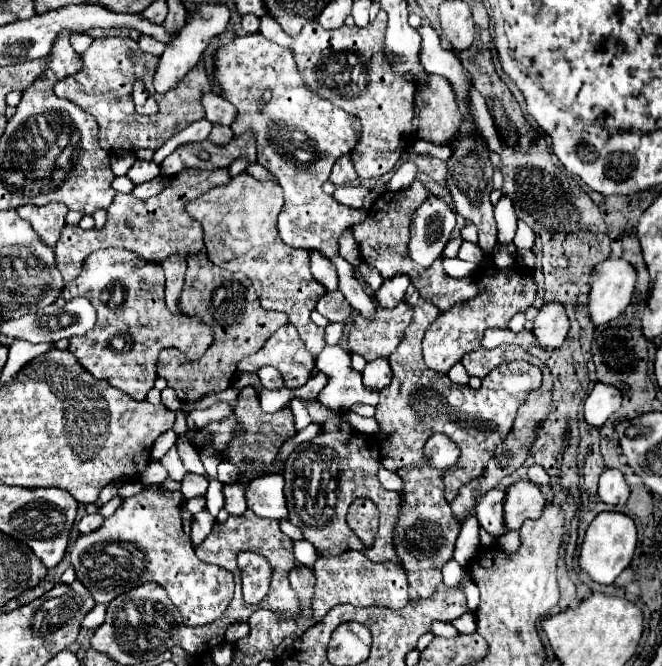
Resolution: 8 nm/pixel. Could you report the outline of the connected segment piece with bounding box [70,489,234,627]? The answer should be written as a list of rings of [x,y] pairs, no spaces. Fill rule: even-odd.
[[[144,489],[138,495],[124,499],[116,513],[102,523],[102,527],[76,539],[76,543],[70,549],[70,561],[76,571],[76,577],[92,593],[96,603],[110,603],[118,595],[148,581],[154,581],[166,589],[170,601],[180,609],[182,623],[186,623],[188,627],[208,625],[226,611],[234,595],[234,577],[226,569],[206,565],[196,557],[194,547],[190,543],[190,523],[192,515],[188,513],[186,499],[180,491],[162,495]]]

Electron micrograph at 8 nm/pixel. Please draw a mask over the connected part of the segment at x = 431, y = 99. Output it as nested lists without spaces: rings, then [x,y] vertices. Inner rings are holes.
[[[430,75],[426,85],[426,95],[416,99],[416,109],[420,115],[426,115],[426,125],[416,133],[416,137],[444,145],[458,131],[458,103],[454,103],[454,91],[450,91],[450,83],[438,75]]]

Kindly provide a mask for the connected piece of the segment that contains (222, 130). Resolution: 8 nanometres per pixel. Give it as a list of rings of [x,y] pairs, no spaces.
[[[214,125],[212,133],[210,133],[210,139],[216,143],[216,145],[226,145],[230,139],[232,139],[232,129],[228,127],[218,127]]]

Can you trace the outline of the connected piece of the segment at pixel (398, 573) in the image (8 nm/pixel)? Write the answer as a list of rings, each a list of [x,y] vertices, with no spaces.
[[[346,551],[338,557],[318,557],[318,561],[314,563],[314,575],[316,575],[316,587],[314,587],[312,607],[314,607],[314,617],[318,621],[324,619],[332,607],[344,603],[350,603],[354,607],[380,605],[390,609],[400,609],[408,603],[406,573],[398,563],[392,561],[370,563],[362,553]]]

